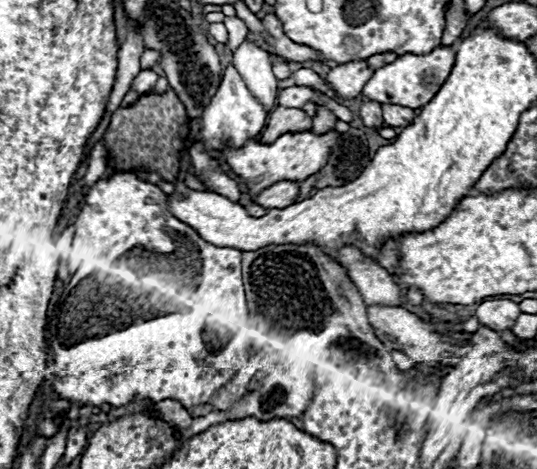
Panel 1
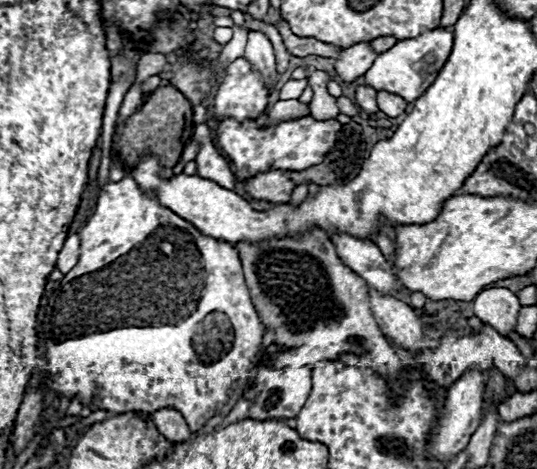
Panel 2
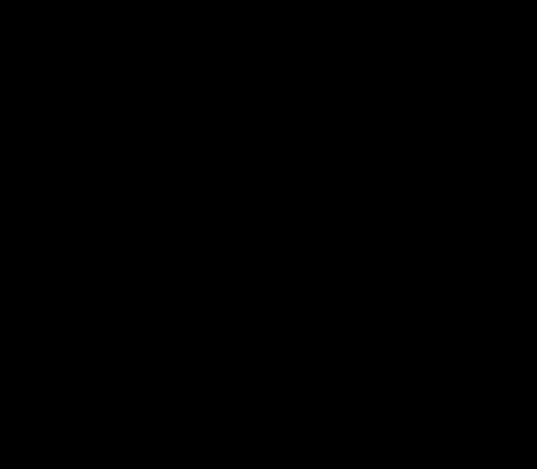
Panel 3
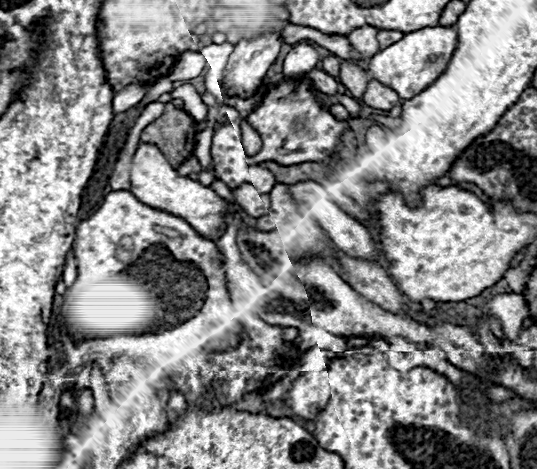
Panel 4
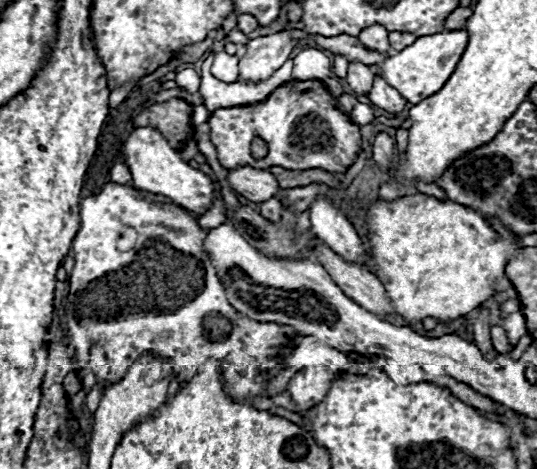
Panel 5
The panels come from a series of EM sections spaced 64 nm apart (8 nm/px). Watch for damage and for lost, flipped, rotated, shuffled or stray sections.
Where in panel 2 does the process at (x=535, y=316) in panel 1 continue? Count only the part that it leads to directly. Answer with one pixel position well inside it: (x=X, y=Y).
(x=529, y=317)

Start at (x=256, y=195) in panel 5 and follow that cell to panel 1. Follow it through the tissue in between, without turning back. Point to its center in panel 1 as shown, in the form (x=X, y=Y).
(x=278, y=195)

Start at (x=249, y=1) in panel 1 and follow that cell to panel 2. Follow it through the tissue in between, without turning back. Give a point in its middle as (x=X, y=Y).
(x=258, y=9)

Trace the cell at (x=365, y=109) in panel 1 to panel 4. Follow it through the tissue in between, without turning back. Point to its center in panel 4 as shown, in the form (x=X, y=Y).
(x=353, y=77)

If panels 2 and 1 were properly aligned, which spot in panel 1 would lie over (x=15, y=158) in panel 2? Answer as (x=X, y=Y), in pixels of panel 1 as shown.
(x=9, y=142)

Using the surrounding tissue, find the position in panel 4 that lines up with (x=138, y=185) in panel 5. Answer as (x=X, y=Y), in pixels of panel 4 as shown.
(x=138, y=199)

